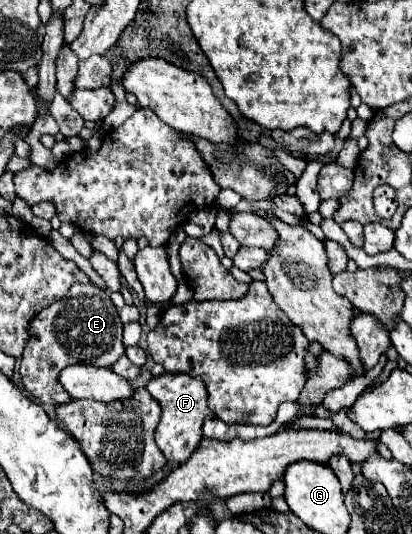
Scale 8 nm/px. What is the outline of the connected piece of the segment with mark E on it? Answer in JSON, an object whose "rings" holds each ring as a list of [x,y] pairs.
{"rings":[[[75,283],[65,299],[45,307],[29,325],[31,339],[25,345],[19,373],[23,387],[39,401],[47,405],[69,403],[71,395],[59,383],[59,373],[75,363],[111,367],[121,355],[123,345],[123,323],[107,291],[93,283]]]}

